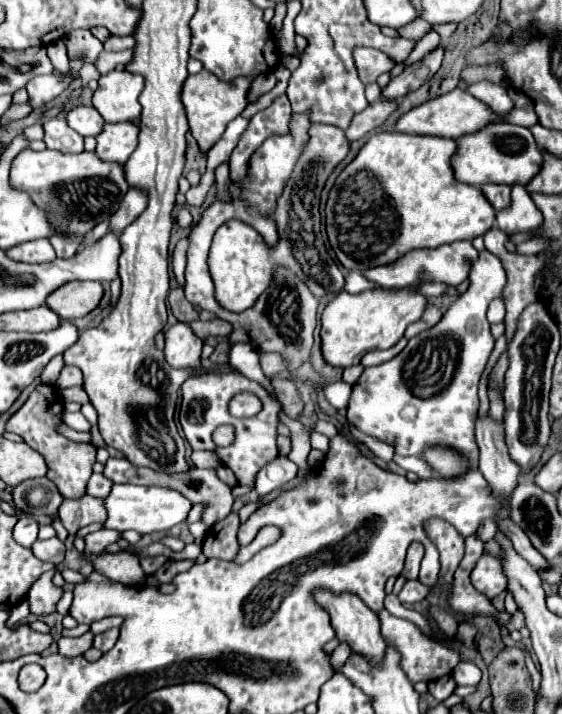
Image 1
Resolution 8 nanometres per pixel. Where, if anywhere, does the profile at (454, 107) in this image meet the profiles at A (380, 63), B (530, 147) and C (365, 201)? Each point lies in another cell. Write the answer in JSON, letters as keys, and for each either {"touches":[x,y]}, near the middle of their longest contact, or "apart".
{"A":"apart","B":{"touches":[492,123]},"C":{"touches":[424,134]}}

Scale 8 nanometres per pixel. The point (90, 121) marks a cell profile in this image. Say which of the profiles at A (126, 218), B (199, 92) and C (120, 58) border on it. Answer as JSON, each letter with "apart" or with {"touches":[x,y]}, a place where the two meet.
{"A":"apart","B":"apart","C":"apart"}

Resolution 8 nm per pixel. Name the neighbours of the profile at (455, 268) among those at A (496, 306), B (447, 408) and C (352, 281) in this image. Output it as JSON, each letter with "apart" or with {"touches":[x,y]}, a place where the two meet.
{"A":"apart","B":{"touches":[471,265]},"C":{"touches":[371,280]}}

